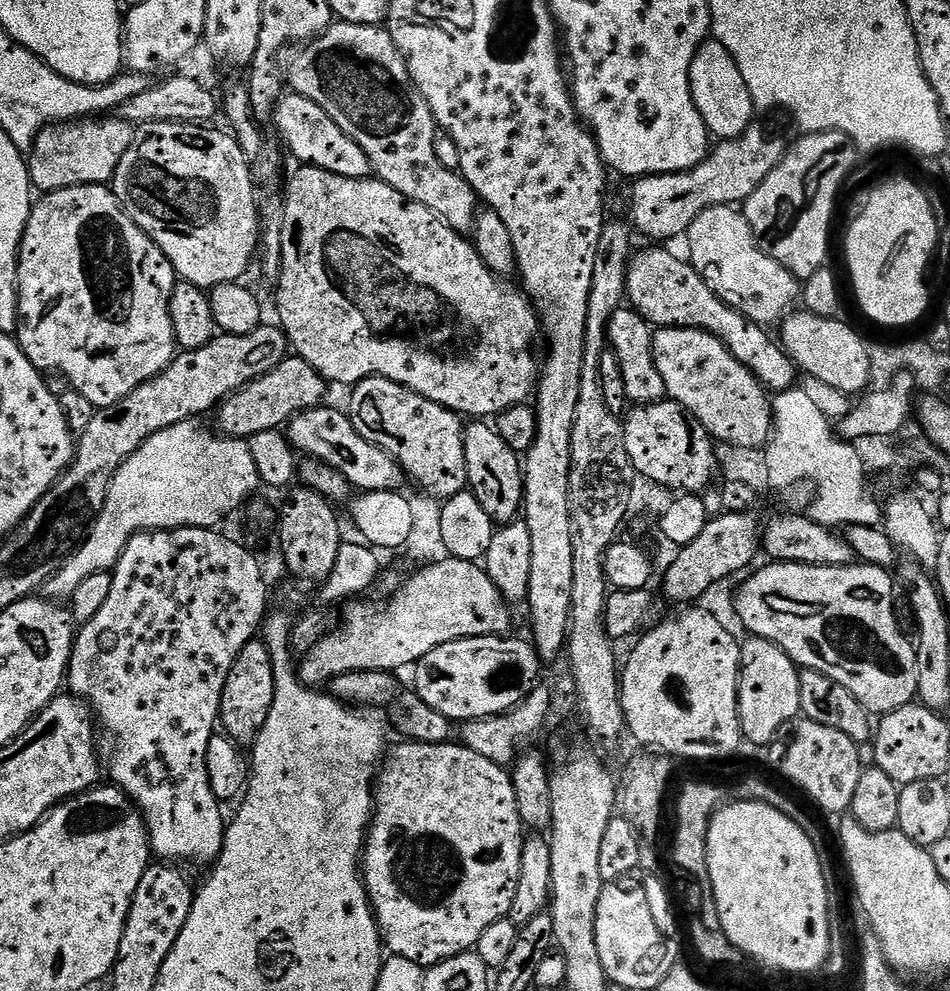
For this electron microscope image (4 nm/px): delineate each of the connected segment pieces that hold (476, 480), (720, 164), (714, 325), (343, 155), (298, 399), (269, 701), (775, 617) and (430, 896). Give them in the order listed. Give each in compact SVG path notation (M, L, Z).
M472 422L464 430L468 488L482 502L482 510L490 514L493 525L501 526L515 521L524 506L524 474L521 457L497 434L488 422Z
M751 126L742 135L734 140L720 140L715 147L709 151L707 158L698 166L694 166L685 172L667 172L661 176L641 176L635 181L632 188L632 201L628 204L627 215L630 223L637 233L649 236L652 242L668 242L675 236L683 237L688 227L694 222L696 216L702 214L710 207L726 207L743 205L745 200L762 186L762 182L778 166L778 162L784 157L786 143L780 136L771 136L764 128Z
M648 246L645 252L637 251L632 259L628 261L628 279L626 281L626 300L631 307L635 308L643 320L656 328L697 328L703 332L710 333L718 338L758 378L758 382L769 393L777 394L793 387L798 380L798 369L796 363L788 357L787 352L775 339L767 336L765 329L756 324L750 318L744 316L738 309L732 308L715 292L706 286L706 282L698 274L698 270L689 263L683 255L675 256L667 252L664 246Z
M295 94L281 96L274 113L275 124L281 138L300 159L301 165L321 168L351 180L367 180L373 175L372 163L366 156L366 150L362 150L362 146L358 146L358 142L347 136L338 122L334 122L334 118L330 118L330 114L326 114L326 110L322 110L322 106L310 98Z
M295 354L289 355L287 360L270 370L270 374L240 388L219 405L215 413L216 420L220 423L219 431L233 438L249 438L260 431L274 431L287 425L299 412L321 407L328 391L329 385L320 377L320 372L310 366L310 362Z
M260 638L246 642L230 666L226 686L222 690L219 727L238 746L256 743L256 735L266 726L266 718L276 701L277 671L271 668L270 652Z
M768 562L765 568L758 568L751 573L753 576L736 592L736 616L749 628L747 631L751 635L761 636L770 642L774 642L801 669L818 670L822 674L826 674L826 678L834 678L834 682L838 682L838 686L846 686L846 690L850 690L850 694L854 694L854 698L858 698L858 702L869 714L893 712L902 706L913 703L917 699L918 666L916 665L916 649L913 641L909 637L908 640L904 637L904 632L900 629L899 622L896 621L896 600L892 597L894 576L889 569L879 568L877 565L863 562L847 564L846 566Z
M460 742L447 744L407 743L398 745L396 749L393 747L385 755L378 769L374 785L372 823L362 853L362 875L364 888L368 892L368 900L372 904L373 912L376 913L376 924L380 928L383 947L391 955L407 958L409 962L414 962L419 968L427 970L458 954L473 951L478 938L482 938L482 933L486 931L486 926L494 926L494 922L507 917L510 906L514 902L514 894L518 890L518 878L522 870L522 846L526 839L526 829L518 814L518 802L514 798L512 777L501 765L490 762L490 758L482 758L482 754L474 754L474 750L465 748Z

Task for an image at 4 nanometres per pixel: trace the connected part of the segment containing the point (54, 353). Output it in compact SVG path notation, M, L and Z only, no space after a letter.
M87 184L86 186L74 186L66 190L49 192L41 195L32 205L32 213L28 219L28 225L24 231L24 237L20 243L20 258L16 261L16 293L18 294L18 310L20 318L14 333L20 342L21 350L34 362L34 366L41 370L48 368L60 368L64 376L72 383L72 388L88 404L93 404L93 409L99 410L106 406L114 406L126 398L142 382L154 378L166 366L170 366L172 359L178 355L178 345L174 334L174 322L170 322L170 294L178 283L178 277L174 266L162 254L162 250L150 239L138 225L128 217L127 212L120 207L116 195L111 187L103 184Z

